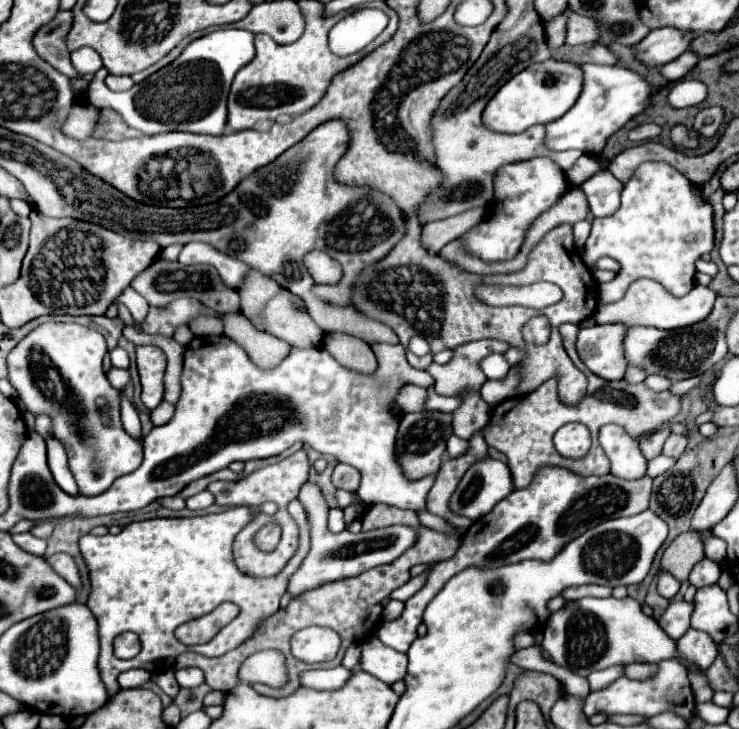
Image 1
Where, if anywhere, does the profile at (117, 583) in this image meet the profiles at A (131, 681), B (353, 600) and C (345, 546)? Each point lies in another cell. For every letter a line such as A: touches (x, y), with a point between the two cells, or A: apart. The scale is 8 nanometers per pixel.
A: touches (131, 669)
B: touches (227, 651)
C: touches (310, 541)

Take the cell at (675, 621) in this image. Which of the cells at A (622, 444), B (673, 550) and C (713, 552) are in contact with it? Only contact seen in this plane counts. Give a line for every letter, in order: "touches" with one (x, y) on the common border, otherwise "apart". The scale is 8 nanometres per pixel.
A: apart
B: apart
C: apart

